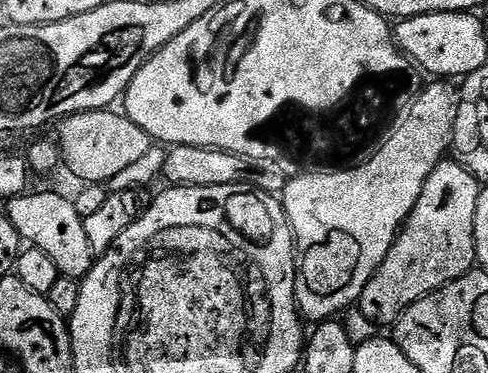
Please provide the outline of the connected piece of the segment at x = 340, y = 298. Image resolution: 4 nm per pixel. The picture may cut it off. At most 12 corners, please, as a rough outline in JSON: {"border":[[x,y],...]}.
{"border":[[424,85],[352,170],[281,191],[295,301],[354,307],[448,157],[461,94]]}

